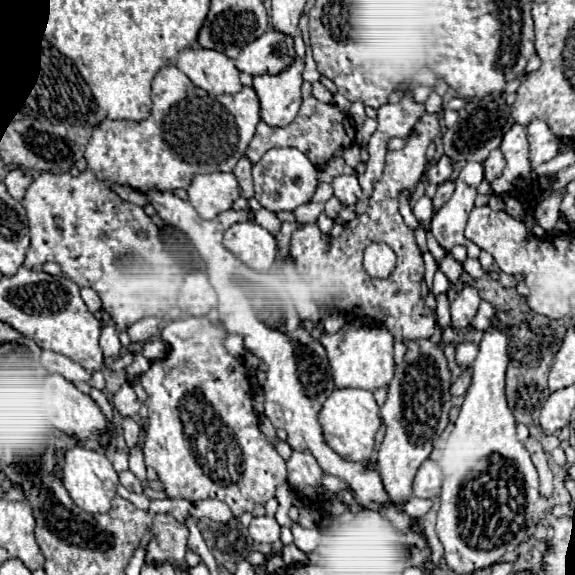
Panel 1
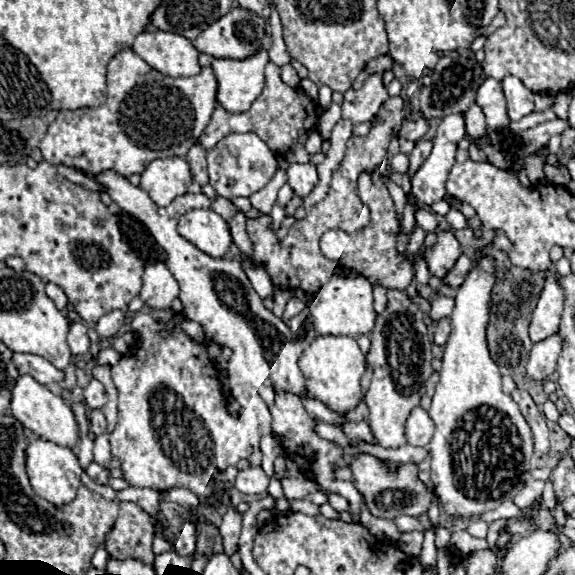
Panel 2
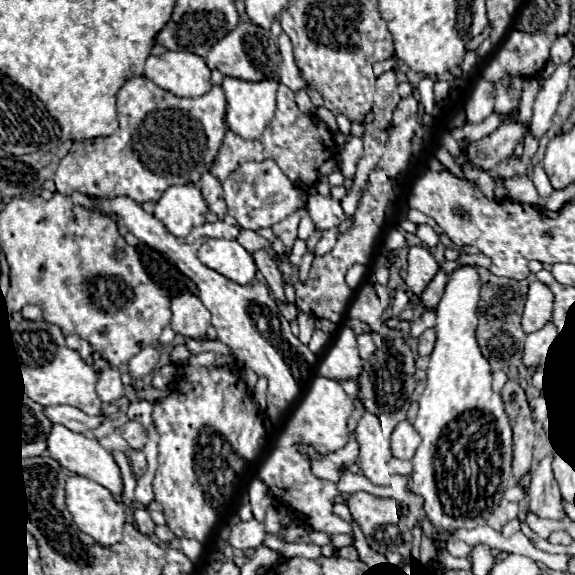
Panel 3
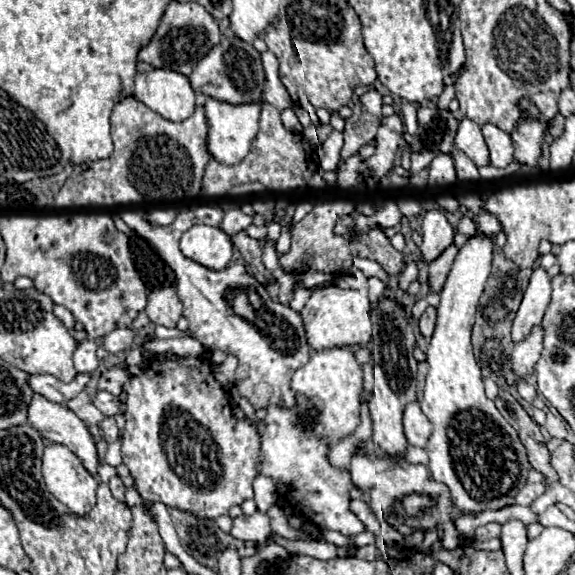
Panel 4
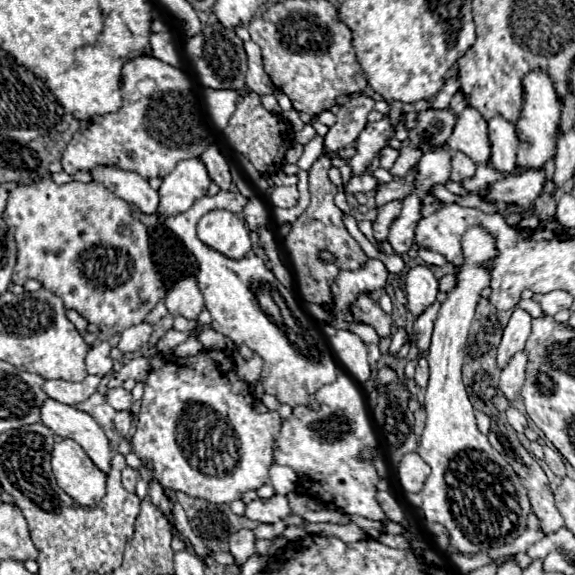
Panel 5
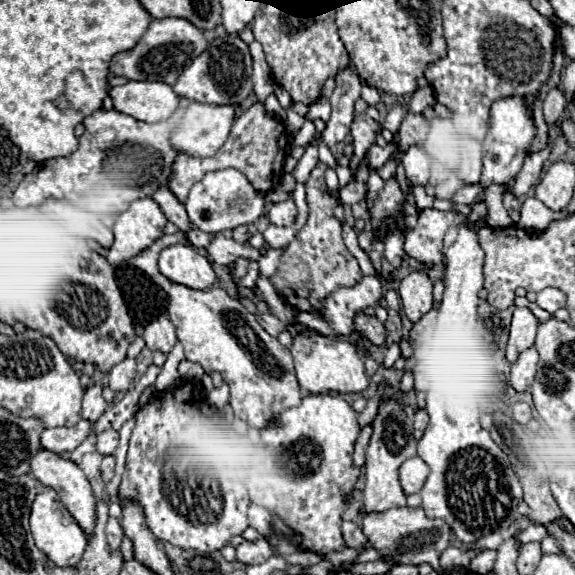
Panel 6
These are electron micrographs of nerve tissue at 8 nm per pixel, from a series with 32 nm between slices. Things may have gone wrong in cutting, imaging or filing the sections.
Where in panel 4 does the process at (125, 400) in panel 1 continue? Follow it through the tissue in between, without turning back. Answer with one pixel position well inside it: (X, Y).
(107, 402)

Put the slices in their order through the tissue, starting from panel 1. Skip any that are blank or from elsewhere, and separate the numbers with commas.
1, 2, 3, 4, 5, 6

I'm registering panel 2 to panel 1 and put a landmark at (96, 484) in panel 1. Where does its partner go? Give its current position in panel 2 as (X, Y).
(60, 475)

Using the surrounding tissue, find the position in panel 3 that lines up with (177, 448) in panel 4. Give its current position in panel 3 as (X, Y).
(214, 482)

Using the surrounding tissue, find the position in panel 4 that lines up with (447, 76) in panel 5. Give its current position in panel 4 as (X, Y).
(443, 83)

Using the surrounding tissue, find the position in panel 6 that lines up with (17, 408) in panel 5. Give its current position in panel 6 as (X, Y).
(7, 458)

